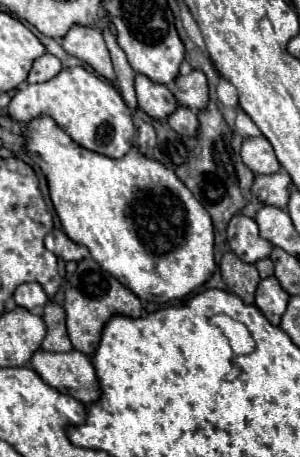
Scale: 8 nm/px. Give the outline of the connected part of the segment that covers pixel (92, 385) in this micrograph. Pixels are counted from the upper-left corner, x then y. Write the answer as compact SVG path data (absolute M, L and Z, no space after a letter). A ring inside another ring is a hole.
M38 349L30 359L30 367L50 387L64 391L82 403L92 403L100 395L90 359L76 349L68 353L50 353Z

